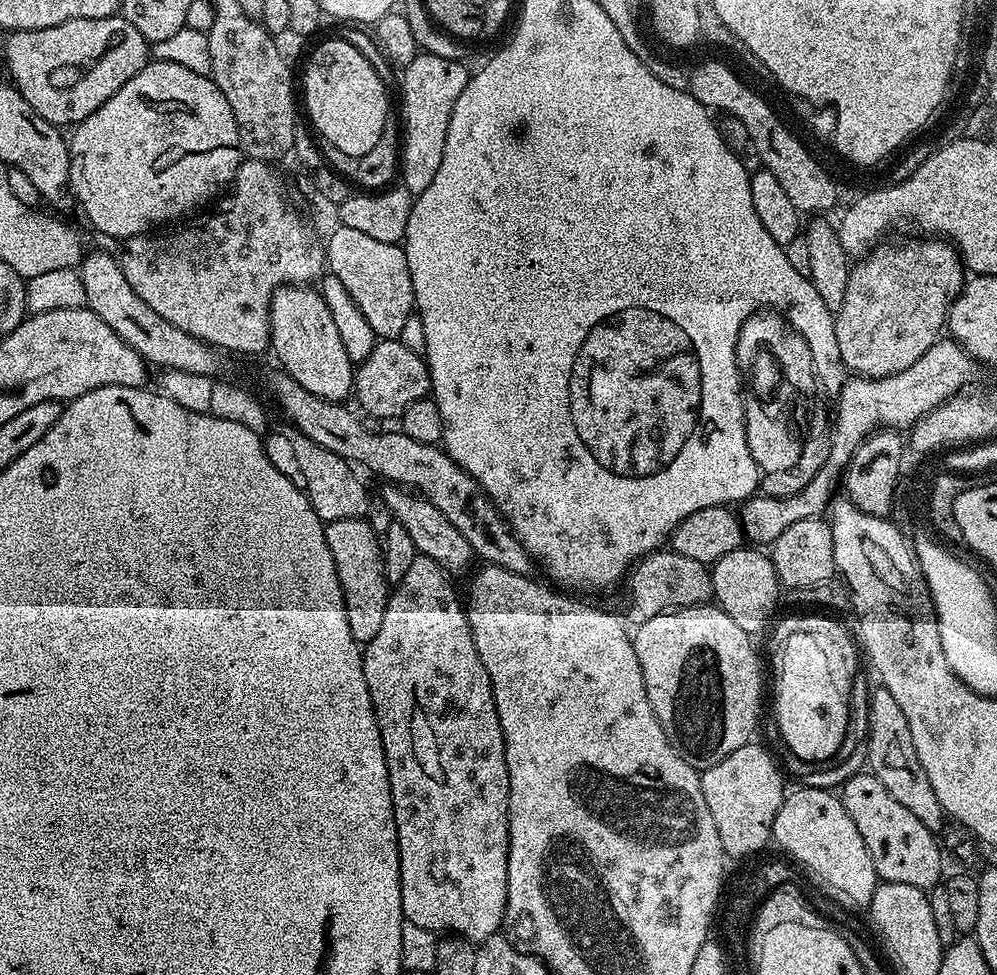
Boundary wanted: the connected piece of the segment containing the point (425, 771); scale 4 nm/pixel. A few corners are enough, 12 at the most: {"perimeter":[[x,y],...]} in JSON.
{"perimeter":[[449,573],[363,645],[405,920],[508,901],[510,770]]}

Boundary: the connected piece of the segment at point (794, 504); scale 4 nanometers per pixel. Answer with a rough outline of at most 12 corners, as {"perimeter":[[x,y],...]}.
{"perimeter":[[941,338],[914,366],[845,379],[828,457],[801,492],[739,505],[745,537],[771,546],[823,517],[856,448],[916,421],[976,376]]}

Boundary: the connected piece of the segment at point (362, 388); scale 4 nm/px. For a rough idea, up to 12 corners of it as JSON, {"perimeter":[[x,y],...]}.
{"perimeter":[[380,338],[355,369],[361,413],[395,421],[431,393],[428,361]]}

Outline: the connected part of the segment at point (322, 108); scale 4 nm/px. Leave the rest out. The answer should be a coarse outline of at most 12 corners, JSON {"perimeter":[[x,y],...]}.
{"perimeter":[[344,40],[313,50],[304,104],[357,157],[382,138],[388,92]]}

